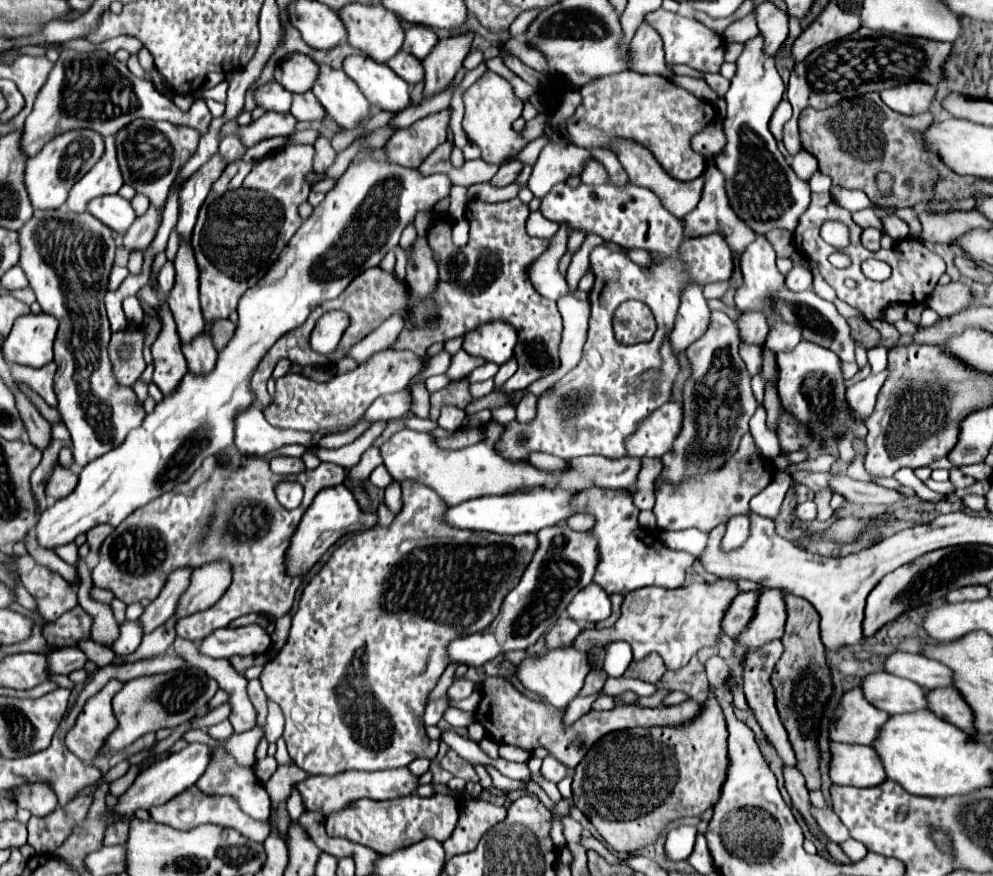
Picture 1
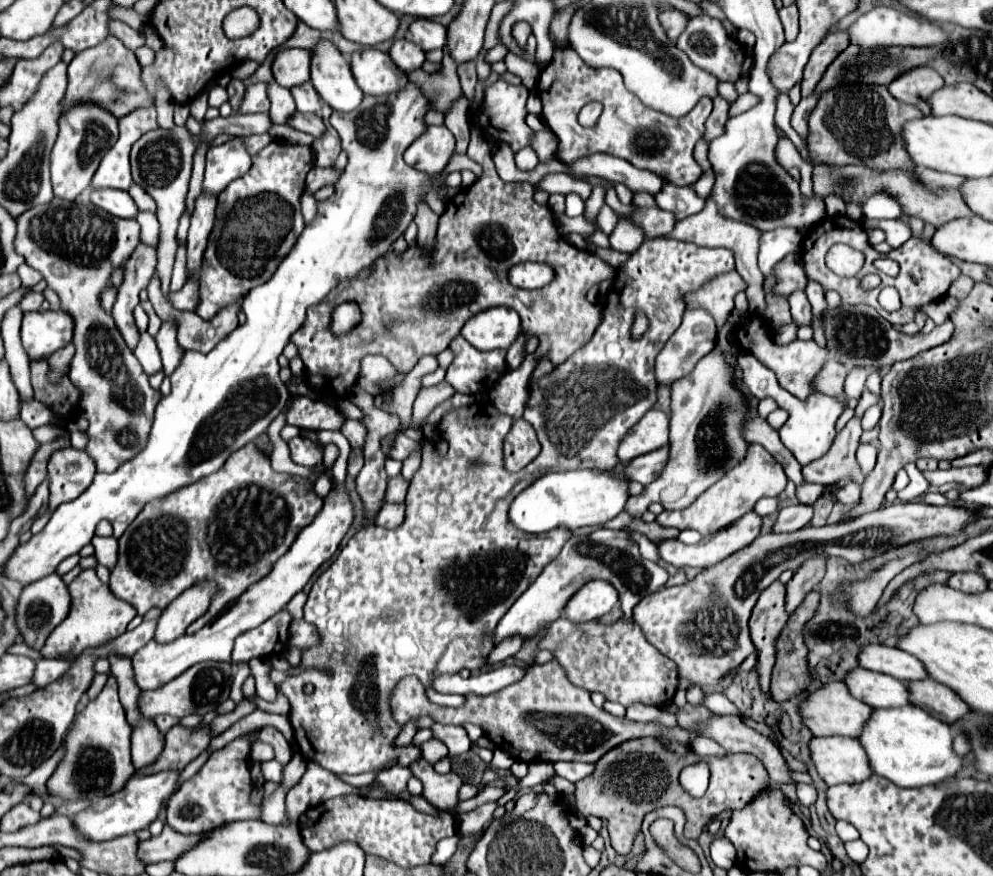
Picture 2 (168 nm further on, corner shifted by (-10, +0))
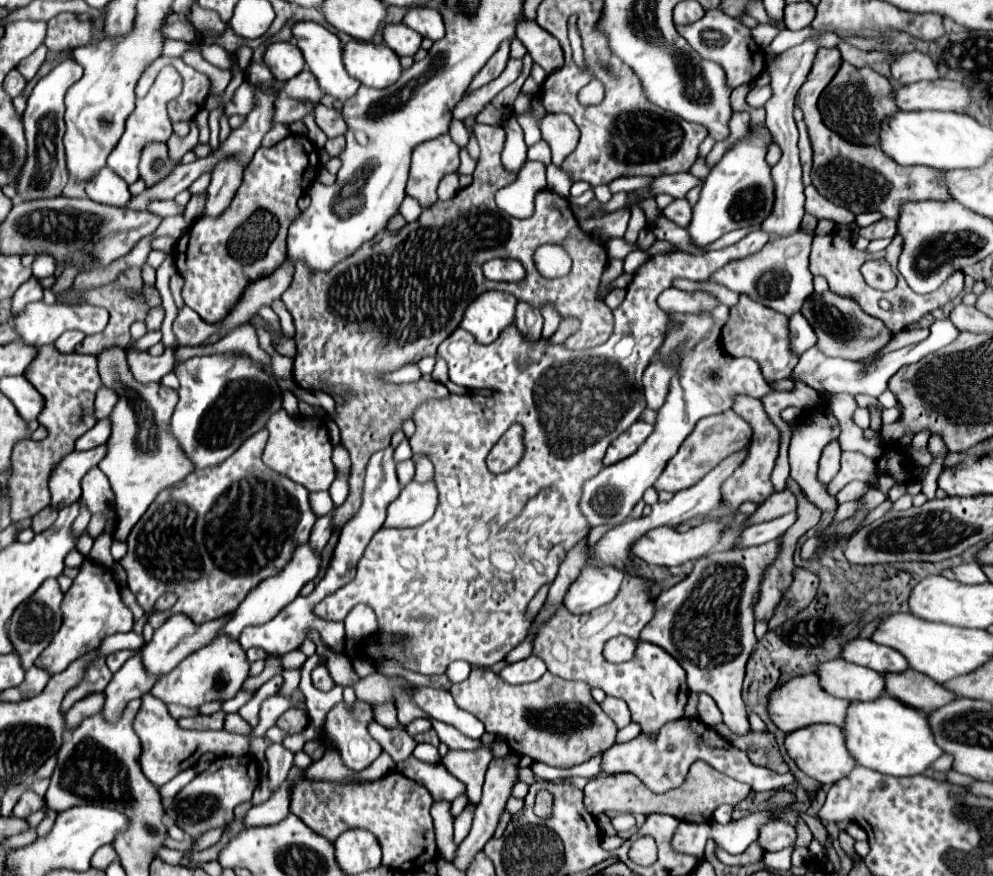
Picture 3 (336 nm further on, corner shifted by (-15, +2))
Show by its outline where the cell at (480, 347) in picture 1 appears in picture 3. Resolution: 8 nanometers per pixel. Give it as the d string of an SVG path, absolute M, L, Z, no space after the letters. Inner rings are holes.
M488 291L472 301L460 323L462 329L472 333L478 343L488 345L514 323L516 297L500 291Z

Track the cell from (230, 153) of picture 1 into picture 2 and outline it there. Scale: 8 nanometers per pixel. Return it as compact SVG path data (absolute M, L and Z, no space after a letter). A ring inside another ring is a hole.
M265 133L265 135L251 135L251 137L245 137L243 141L245 141L247 151L249 151L251 155L255 155L255 153L259 153L267 143L271 143L273 139Z

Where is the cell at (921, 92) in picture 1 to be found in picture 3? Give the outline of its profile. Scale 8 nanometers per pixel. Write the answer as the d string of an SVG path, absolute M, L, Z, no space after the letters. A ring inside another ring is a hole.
M902 53L900 59L890 63L892 67L892 77L896 79L898 85L908 85L908 83L918 83L918 81L932 81L938 79L936 65L932 59L924 53Z

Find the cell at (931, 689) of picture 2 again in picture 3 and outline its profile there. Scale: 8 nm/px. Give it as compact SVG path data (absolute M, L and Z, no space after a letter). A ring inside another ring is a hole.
M914 669L904 673L886 673L886 693L924 715L952 703L952 699L958 699L958 695L948 691L944 685Z

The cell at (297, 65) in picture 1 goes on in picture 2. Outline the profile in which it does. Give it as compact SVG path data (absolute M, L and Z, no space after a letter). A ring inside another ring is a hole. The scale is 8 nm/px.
M281 49L273 59L271 71L279 85L291 89L309 81L309 65L311 53L307 49Z

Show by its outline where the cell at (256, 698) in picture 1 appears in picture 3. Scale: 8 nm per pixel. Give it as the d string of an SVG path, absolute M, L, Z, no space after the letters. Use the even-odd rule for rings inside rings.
M270 743L270 747L266 749L266 761L270 765L270 785L272 789L276 789L288 777L288 771L294 765L294 753L282 743Z

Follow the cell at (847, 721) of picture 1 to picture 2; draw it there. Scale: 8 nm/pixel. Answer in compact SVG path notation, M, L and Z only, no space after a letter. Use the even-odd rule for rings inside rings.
M833 681L823 685L821 689L813 691L805 701L799 705L799 715L803 719L803 725L815 735L815 737L827 737L827 735L843 735L843 737L859 737L867 717L871 717L871 707L863 705L863 701L855 701L851 693L847 693L847 687L843 681Z

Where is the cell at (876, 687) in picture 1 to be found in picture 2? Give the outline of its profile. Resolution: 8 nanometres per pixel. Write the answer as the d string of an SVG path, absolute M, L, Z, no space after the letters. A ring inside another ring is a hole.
M855 667L845 675L843 681L855 699L867 703L873 709L907 705L907 685L895 677Z

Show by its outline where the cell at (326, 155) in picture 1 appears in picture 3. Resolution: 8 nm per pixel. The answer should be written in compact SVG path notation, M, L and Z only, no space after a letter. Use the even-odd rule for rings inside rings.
M334 137L334 139L328 139L326 145L324 145L324 151L330 155L330 157L338 157L342 151L344 151L344 137Z

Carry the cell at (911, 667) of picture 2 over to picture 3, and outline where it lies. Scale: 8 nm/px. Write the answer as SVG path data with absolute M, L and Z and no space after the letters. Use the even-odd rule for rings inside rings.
M854 639L854 641L846 643L842 657L850 663L874 669L878 673L902 673L902 671L910 669L910 665L902 653L898 653L886 645L874 643L870 639Z

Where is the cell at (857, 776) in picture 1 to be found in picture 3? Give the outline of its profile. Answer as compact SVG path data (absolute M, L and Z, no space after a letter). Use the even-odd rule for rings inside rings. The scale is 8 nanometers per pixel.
M814 725L814 727L804 727L804 729L792 731L786 737L786 749L806 775L810 775L812 779L816 779L824 785L832 785L832 783L840 781L844 775L848 775L858 765L846 747L844 731L840 727L832 727L832 725Z

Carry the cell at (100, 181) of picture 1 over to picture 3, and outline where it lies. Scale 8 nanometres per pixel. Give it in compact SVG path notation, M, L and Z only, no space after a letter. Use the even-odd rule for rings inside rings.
M164 67L158 73L156 83L148 91L148 95L142 97L142 99L136 99L136 109L126 119L126 131L124 131L122 139L118 141L118 145L114 147L114 151L108 157L108 169L112 169L116 175L120 175L128 185L132 185L138 179L138 161L140 161L142 147L148 141L156 141L156 137L166 137L166 141L168 141L168 137L172 133L172 123L170 123L168 111L166 111L166 103L170 99L178 97L180 87L182 87L182 77L178 75L178 71L174 67Z

